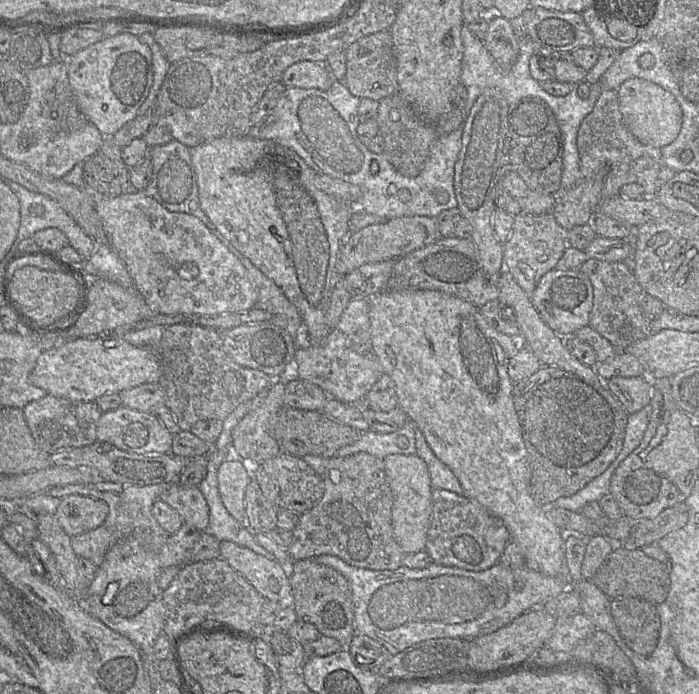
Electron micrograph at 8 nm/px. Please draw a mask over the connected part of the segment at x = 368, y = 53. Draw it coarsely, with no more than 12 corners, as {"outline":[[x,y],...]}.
{"outline":[[390,31],[345,50],[344,84],[381,101],[398,92]]}

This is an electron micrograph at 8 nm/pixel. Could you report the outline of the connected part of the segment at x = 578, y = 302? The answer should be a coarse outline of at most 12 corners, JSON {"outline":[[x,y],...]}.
{"outline":[[554,268],[530,300],[555,333],[588,326],[593,287],[579,269]]}

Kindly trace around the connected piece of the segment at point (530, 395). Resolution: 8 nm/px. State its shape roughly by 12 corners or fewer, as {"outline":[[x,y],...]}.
{"outline":[[542,366],[513,404],[540,507],[622,451],[607,382]]}

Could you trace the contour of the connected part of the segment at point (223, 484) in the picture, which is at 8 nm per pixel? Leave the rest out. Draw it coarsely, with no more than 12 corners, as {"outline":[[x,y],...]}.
{"outline":[[227,460],[218,488],[231,516],[246,524],[251,466]]}

